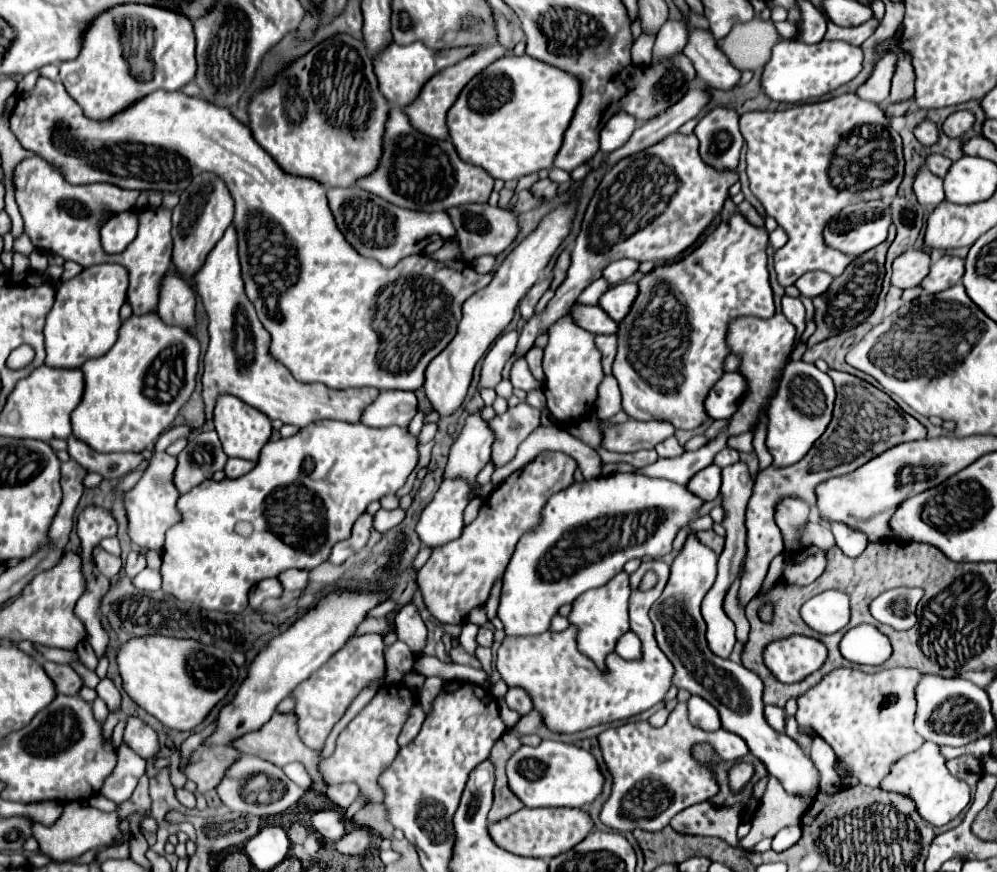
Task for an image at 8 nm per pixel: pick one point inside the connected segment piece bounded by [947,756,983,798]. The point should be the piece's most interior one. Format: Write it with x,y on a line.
967,767

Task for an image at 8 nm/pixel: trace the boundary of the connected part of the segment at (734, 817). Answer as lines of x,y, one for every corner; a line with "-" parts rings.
699,802
685,808
677,818
673,818
673,830
681,834
701,834
717,836
727,844
737,844
737,828
741,824
745,804
737,802
733,806
713,806
711,802

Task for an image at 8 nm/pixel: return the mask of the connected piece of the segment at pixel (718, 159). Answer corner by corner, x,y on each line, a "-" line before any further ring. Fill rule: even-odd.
715,106
705,114
697,128
701,158
717,170
735,170
743,146
739,118
727,106

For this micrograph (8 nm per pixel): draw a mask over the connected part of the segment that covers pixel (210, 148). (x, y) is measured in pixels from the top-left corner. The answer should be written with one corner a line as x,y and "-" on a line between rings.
39,78
31,92
21,94
13,114
11,132
17,136
25,150
31,150
59,166
71,184
109,182
121,188
141,192
181,192
189,186
189,180
201,172
217,174
229,188
235,200
233,226
237,230
239,260
245,280
245,292
253,302
259,320
271,334
271,354
285,364
299,382
321,382
335,390
373,386
379,390
419,390
425,380
427,364
441,352
441,344
429,350
417,368
407,374
391,374
379,366
379,334
373,330
375,304
381,290
405,274
433,274
437,270
437,284
451,296
451,314
461,314
463,302
487,286
493,280
493,270
477,274
471,266
453,270
437,260
421,254
403,258
397,266
385,268
377,260
359,256
353,246
343,238
333,222
333,214
327,206
325,186
311,178
293,178
285,174
277,162
257,146
251,130
239,122
227,108
213,106
203,98
191,98
183,92
157,90
147,98
141,98
125,112
105,122
85,118
81,106
67,94
61,82

